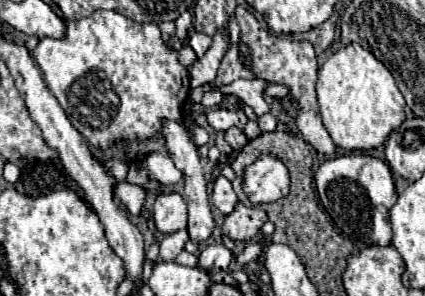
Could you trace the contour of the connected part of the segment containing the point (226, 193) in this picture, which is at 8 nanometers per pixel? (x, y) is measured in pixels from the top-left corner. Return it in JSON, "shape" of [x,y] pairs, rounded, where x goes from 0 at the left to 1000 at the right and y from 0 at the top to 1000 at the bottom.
{"shape":[[[511,601],[511,608],[506,608],[496,682],[501,682],[506,703],[511,703],[520,723],[529,723],[529,730],[548,716],[553,689],[558,689],[558,655],[548,649],[544,615],[539,615],[534,601]]]}

